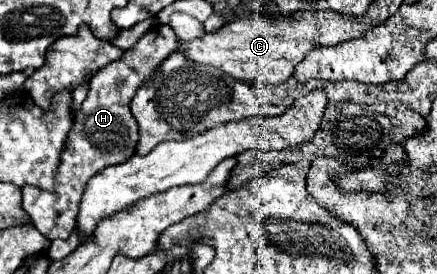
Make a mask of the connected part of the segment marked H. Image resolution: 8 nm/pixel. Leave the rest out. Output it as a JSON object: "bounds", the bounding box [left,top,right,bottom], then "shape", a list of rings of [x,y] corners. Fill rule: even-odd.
{"bounds":[22,24,180,240],"shape":[[[168,24],[154,26],[130,50],[126,50],[120,60],[104,66],[98,74],[92,76],[88,96],[82,102],[80,112],[76,112],[74,116],[74,126],[68,132],[68,140],[60,156],[60,166],[56,172],[56,192],[50,194],[34,186],[22,188],[22,208],[32,218],[32,224],[48,240],[64,240],[74,232],[78,204],[88,178],[110,164],[128,160],[134,154],[138,142],[138,124],[130,116],[130,102],[144,80],[148,80],[148,76],[156,72],[162,60],[170,52],[174,52],[178,44],[180,42],[176,40],[176,34],[172,32],[172,28],[168,28]]]}

